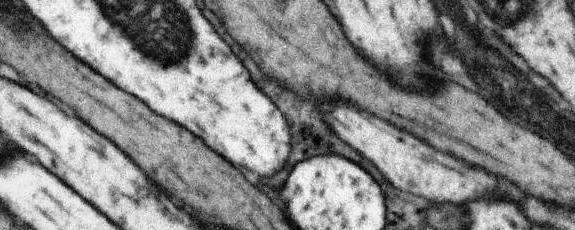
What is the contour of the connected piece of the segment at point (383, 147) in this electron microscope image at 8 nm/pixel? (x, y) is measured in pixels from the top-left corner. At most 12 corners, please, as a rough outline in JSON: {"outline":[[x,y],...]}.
{"outline":[[349,101],[327,126],[395,188],[463,204],[509,182],[475,170]]}

